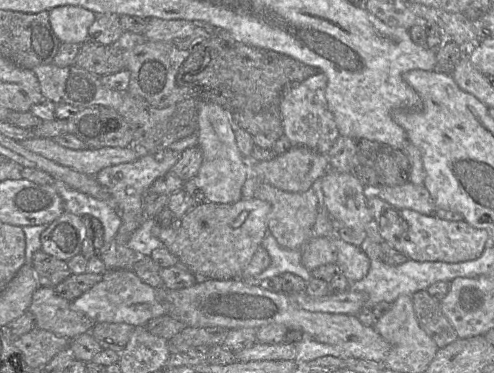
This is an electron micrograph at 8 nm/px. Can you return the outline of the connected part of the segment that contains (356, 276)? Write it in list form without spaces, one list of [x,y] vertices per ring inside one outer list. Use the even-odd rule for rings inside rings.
[[[335,231],[329,236],[336,246],[338,257],[336,264],[349,283],[363,279],[370,268],[370,260],[360,247],[342,240]]]

